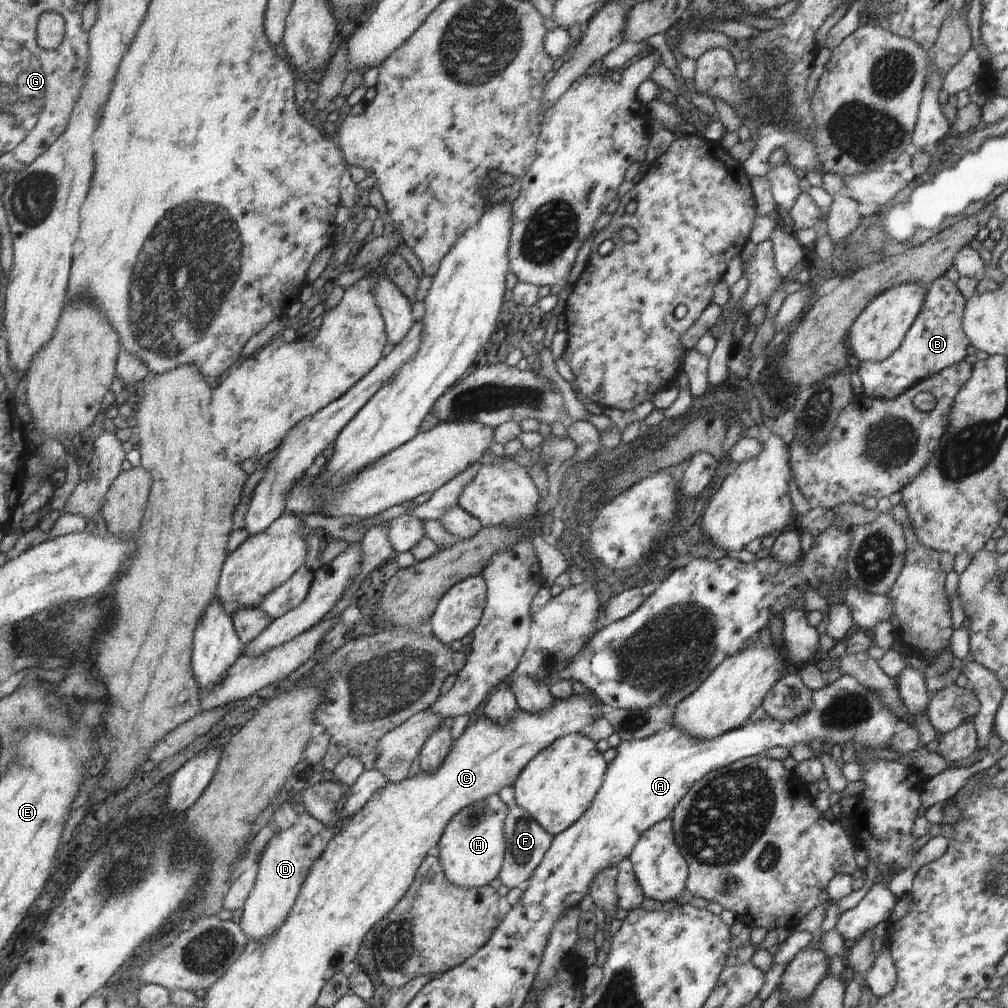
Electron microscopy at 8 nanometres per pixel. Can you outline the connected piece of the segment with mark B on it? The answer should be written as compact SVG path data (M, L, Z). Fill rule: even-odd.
M946 275L937 278L925 289L925 303L900 348L883 361L867 361L861 364L858 374L866 396L884 400L896 398L917 382L928 378L930 374L936 374L966 358L966 348L970 346L962 328L966 299L956 287L956 283Z

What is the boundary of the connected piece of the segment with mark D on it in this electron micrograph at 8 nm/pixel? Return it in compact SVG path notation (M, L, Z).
M308 813L299 815L288 831L274 828L274 834L258 858L254 886L242 907L238 926L247 940L262 941L276 934L294 906L310 867L322 856L336 829L326 828Z

